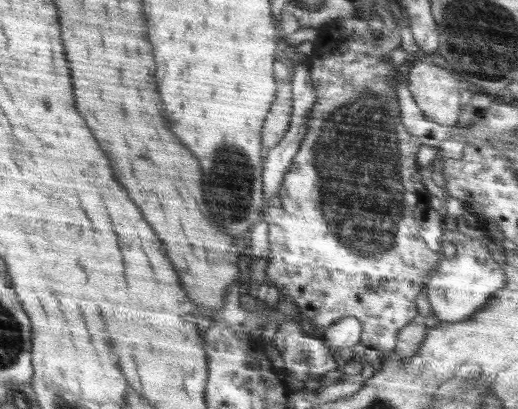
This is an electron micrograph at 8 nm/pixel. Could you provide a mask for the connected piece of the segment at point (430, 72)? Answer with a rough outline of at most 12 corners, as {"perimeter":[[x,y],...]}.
{"perimeter":[[416,57],[410,93],[424,115],[457,124],[456,75]]}

